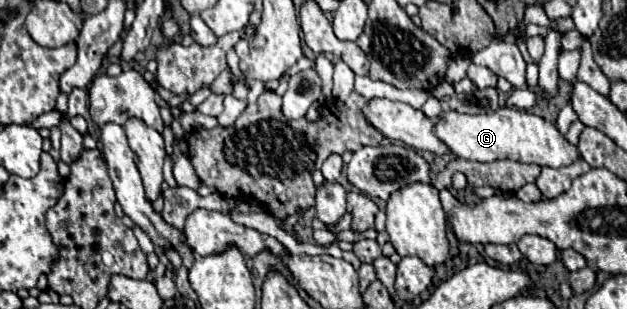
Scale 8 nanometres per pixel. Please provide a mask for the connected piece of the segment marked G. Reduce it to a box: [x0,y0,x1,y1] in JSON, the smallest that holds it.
[433,108,581,168]

